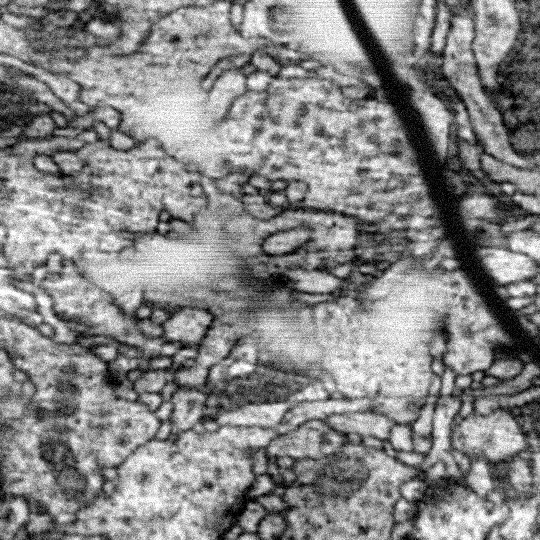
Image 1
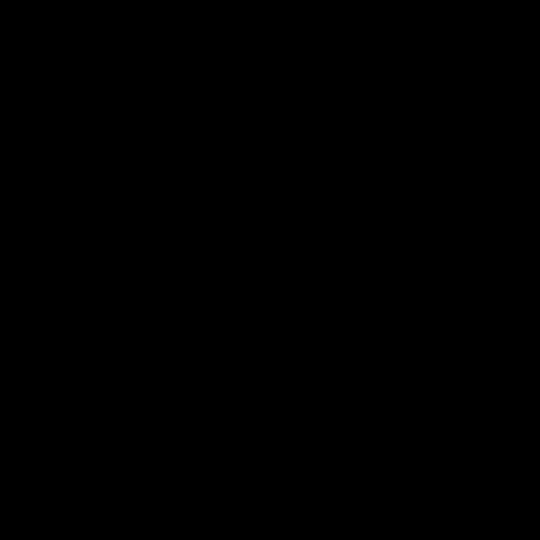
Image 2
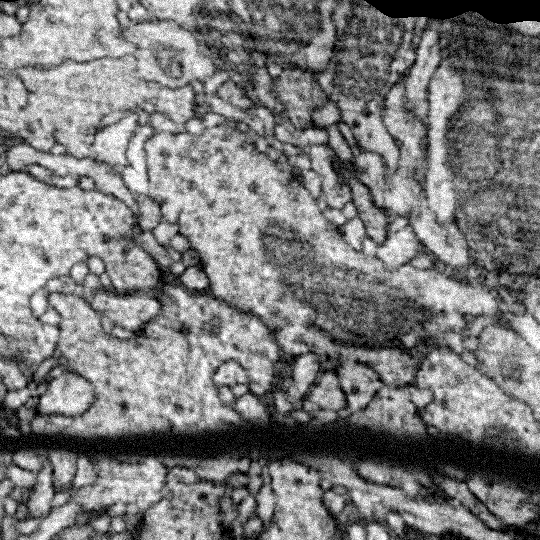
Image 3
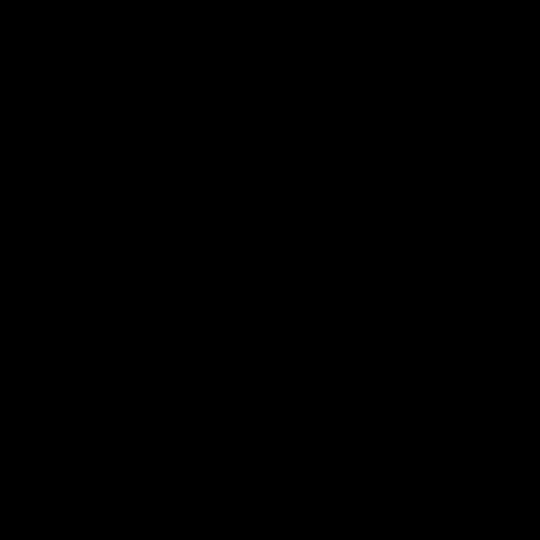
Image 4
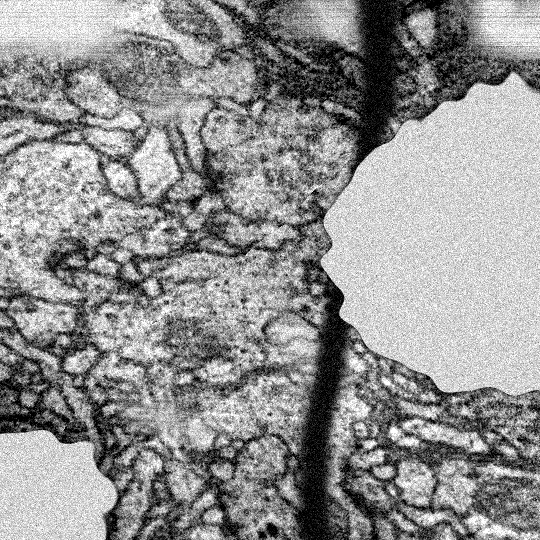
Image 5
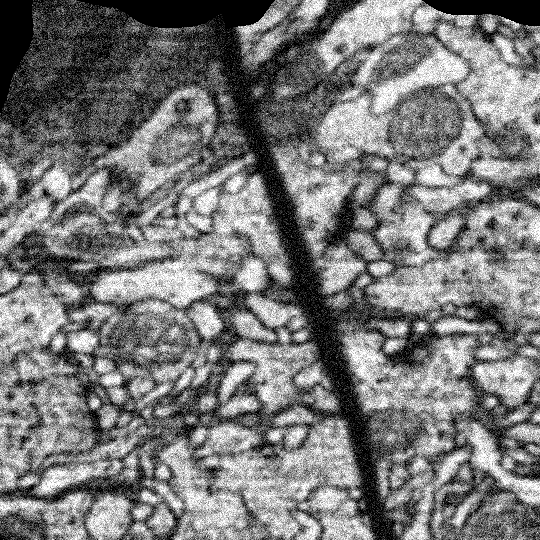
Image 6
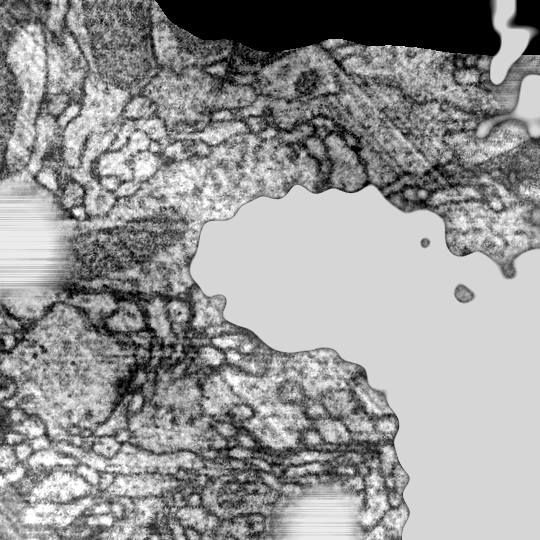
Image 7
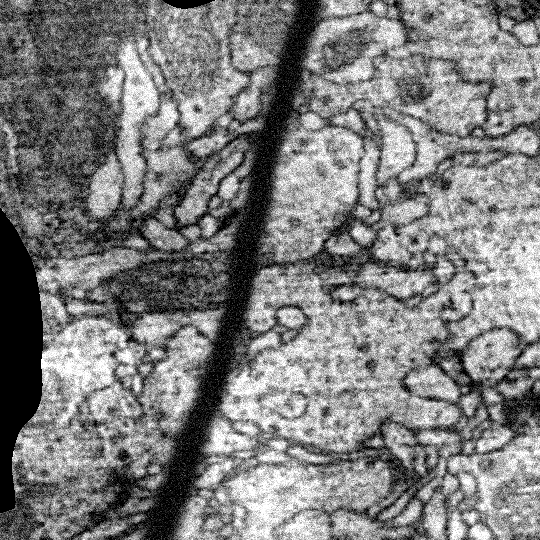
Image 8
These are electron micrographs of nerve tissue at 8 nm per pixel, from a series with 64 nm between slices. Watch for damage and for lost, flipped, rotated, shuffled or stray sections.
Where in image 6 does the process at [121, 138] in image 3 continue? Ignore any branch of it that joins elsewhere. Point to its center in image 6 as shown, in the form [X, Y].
[404, 240]

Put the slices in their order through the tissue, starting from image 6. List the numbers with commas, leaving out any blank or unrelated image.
6, 5, 8, 3, 7, 1

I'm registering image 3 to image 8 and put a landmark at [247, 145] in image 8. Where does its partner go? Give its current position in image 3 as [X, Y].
[318, 145]

